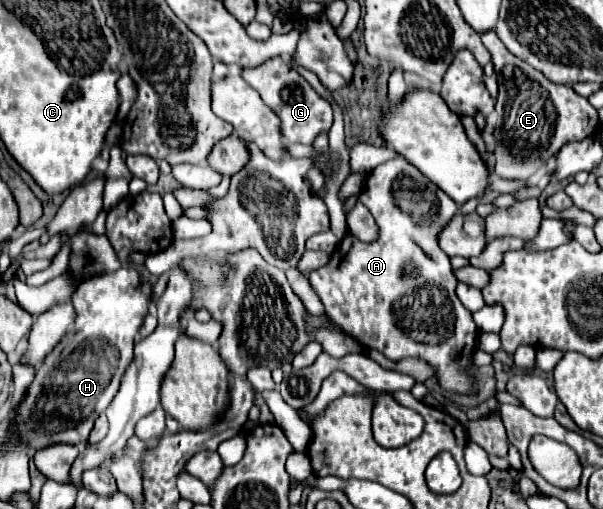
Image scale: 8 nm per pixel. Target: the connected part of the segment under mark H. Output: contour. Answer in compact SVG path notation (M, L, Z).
M120 268L116 272L94 276L78 286L78 290L72 296L72 304L78 312L74 330L70 330L60 340L60 344L46 356L44 366L36 374L36 382L28 388L26 402L18 408L16 432L20 434L20 440L30 446L30 454L34 454L34 450L38 448L58 442L86 444L88 434L94 426L92 420L96 420L98 414L104 412L108 402L116 396L124 370L130 366L130 360L134 356L134 336L138 334L148 314L150 302L152 290L144 290L140 274L132 268Z

